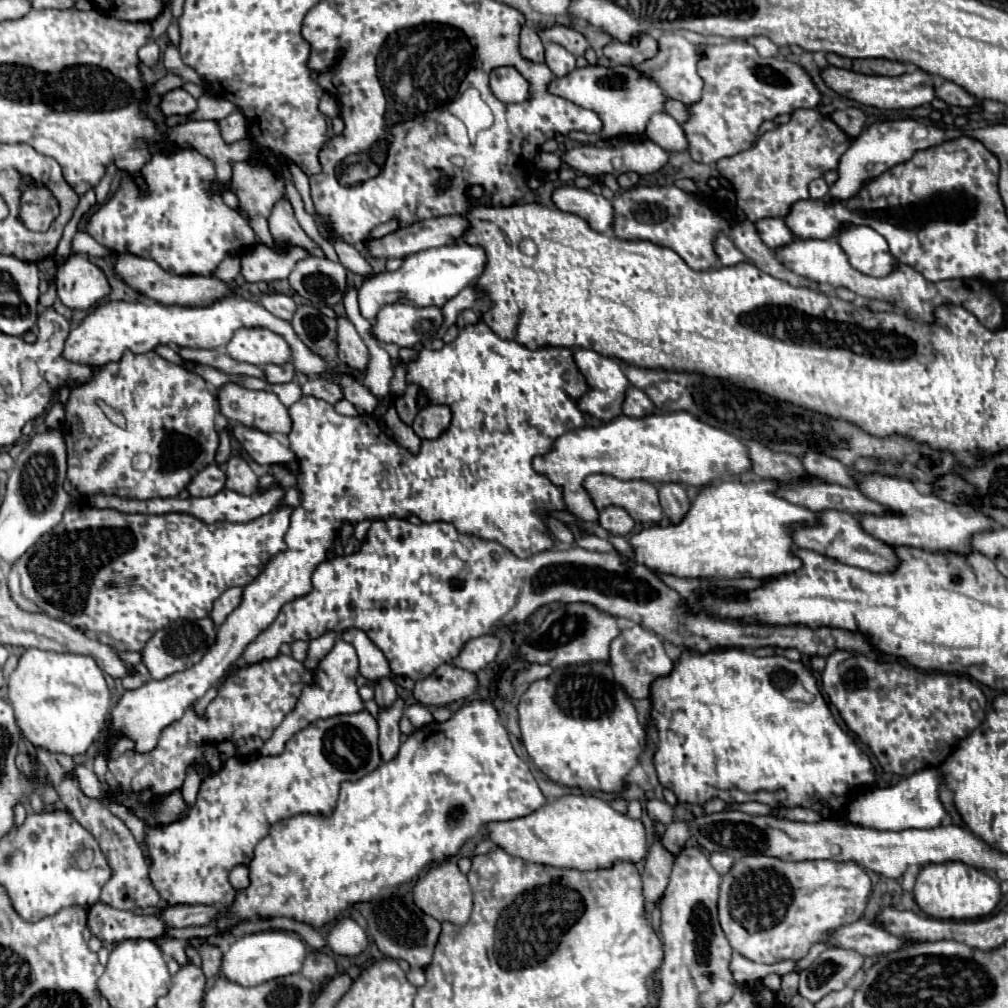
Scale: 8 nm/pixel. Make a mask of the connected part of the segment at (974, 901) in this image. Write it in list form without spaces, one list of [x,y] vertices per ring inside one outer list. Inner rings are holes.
[[[943,862],[923,866],[917,876],[915,888],[917,888],[915,900],[919,908],[925,914],[943,920],[973,920],[989,916],[1001,900],[999,882],[975,866],[963,866],[963,862]]]

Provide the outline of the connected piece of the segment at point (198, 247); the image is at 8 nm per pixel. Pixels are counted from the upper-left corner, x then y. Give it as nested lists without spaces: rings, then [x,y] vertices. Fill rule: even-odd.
[[[155,142],[151,160],[141,168],[139,174],[145,180],[145,188],[141,188],[135,182],[133,174],[123,174],[119,188],[113,192],[113,196],[107,202],[103,202],[85,222],[85,232],[105,248],[113,248],[117,252],[129,252],[141,258],[151,258],[165,272],[171,272],[177,276],[185,276],[185,274],[213,276],[215,268],[219,266],[219,262],[225,258],[227,252],[239,252],[241,246],[247,248],[257,242],[249,222],[241,214],[237,214],[237,210],[229,208],[219,196],[221,186],[217,184],[215,166],[199,152],[181,150],[173,146],[169,148],[167,144]]]

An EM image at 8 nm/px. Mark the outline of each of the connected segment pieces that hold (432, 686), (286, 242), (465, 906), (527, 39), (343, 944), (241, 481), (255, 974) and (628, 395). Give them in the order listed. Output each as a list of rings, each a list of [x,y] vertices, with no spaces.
[[[443,664],[429,678],[415,682],[413,696],[423,706],[447,706],[451,702],[465,700],[475,692],[475,688],[475,674]]]
[[[287,198],[279,200],[273,206],[273,212],[267,218],[267,222],[269,222],[269,230],[273,234],[273,240],[275,240],[277,250],[299,246],[299,248],[305,248],[313,256],[325,256],[321,246],[317,242],[313,242],[305,234],[305,230],[299,226],[299,222],[297,222],[297,218],[293,214],[293,206],[291,206],[291,202]]]
[[[445,860],[441,864],[431,866],[425,876],[417,880],[413,886],[413,902],[417,908],[421,908],[425,914],[433,916],[439,922],[451,922],[451,924],[465,924],[471,914],[471,888],[467,882],[467,876],[461,874],[457,864],[453,860]]]
[[[523,26],[521,34],[519,34],[519,52],[525,60],[531,62],[543,62],[543,42],[539,38],[539,34],[533,28]]]
[[[344,916],[330,929],[327,944],[335,954],[352,958],[367,948],[367,934],[355,920]]]
[[[239,456],[229,458],[225,474],[227,474],[225,486],[229,490],[241,492],[241,494],[253,494],[257,490],[257,476],[253,474],[253,470],[249,468],[249,464],[243,458],[239,458]]]
[[[273,929],[244,935],[229,946],[221,962],[221,972],[227,980],[241,986],[259,986],[273,978],[289,976],[301,970],[305,960],[305,944],[294,932]]]
[[[629,386],[625,392],[625,402],[623,402],[623,414],[631,418],[639,418],[645,414],[653,414],[655,406],[647,398],[647,394],[635,386]]]

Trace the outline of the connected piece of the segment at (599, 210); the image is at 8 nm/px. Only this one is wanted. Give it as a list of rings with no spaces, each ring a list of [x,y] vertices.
[[[561,186],[553,190],[553,204],[563,210],[583,218],[591,230],[609,232],[613,226],[613,206],[603,196],[591,190],[581,190],[575,186]]]

